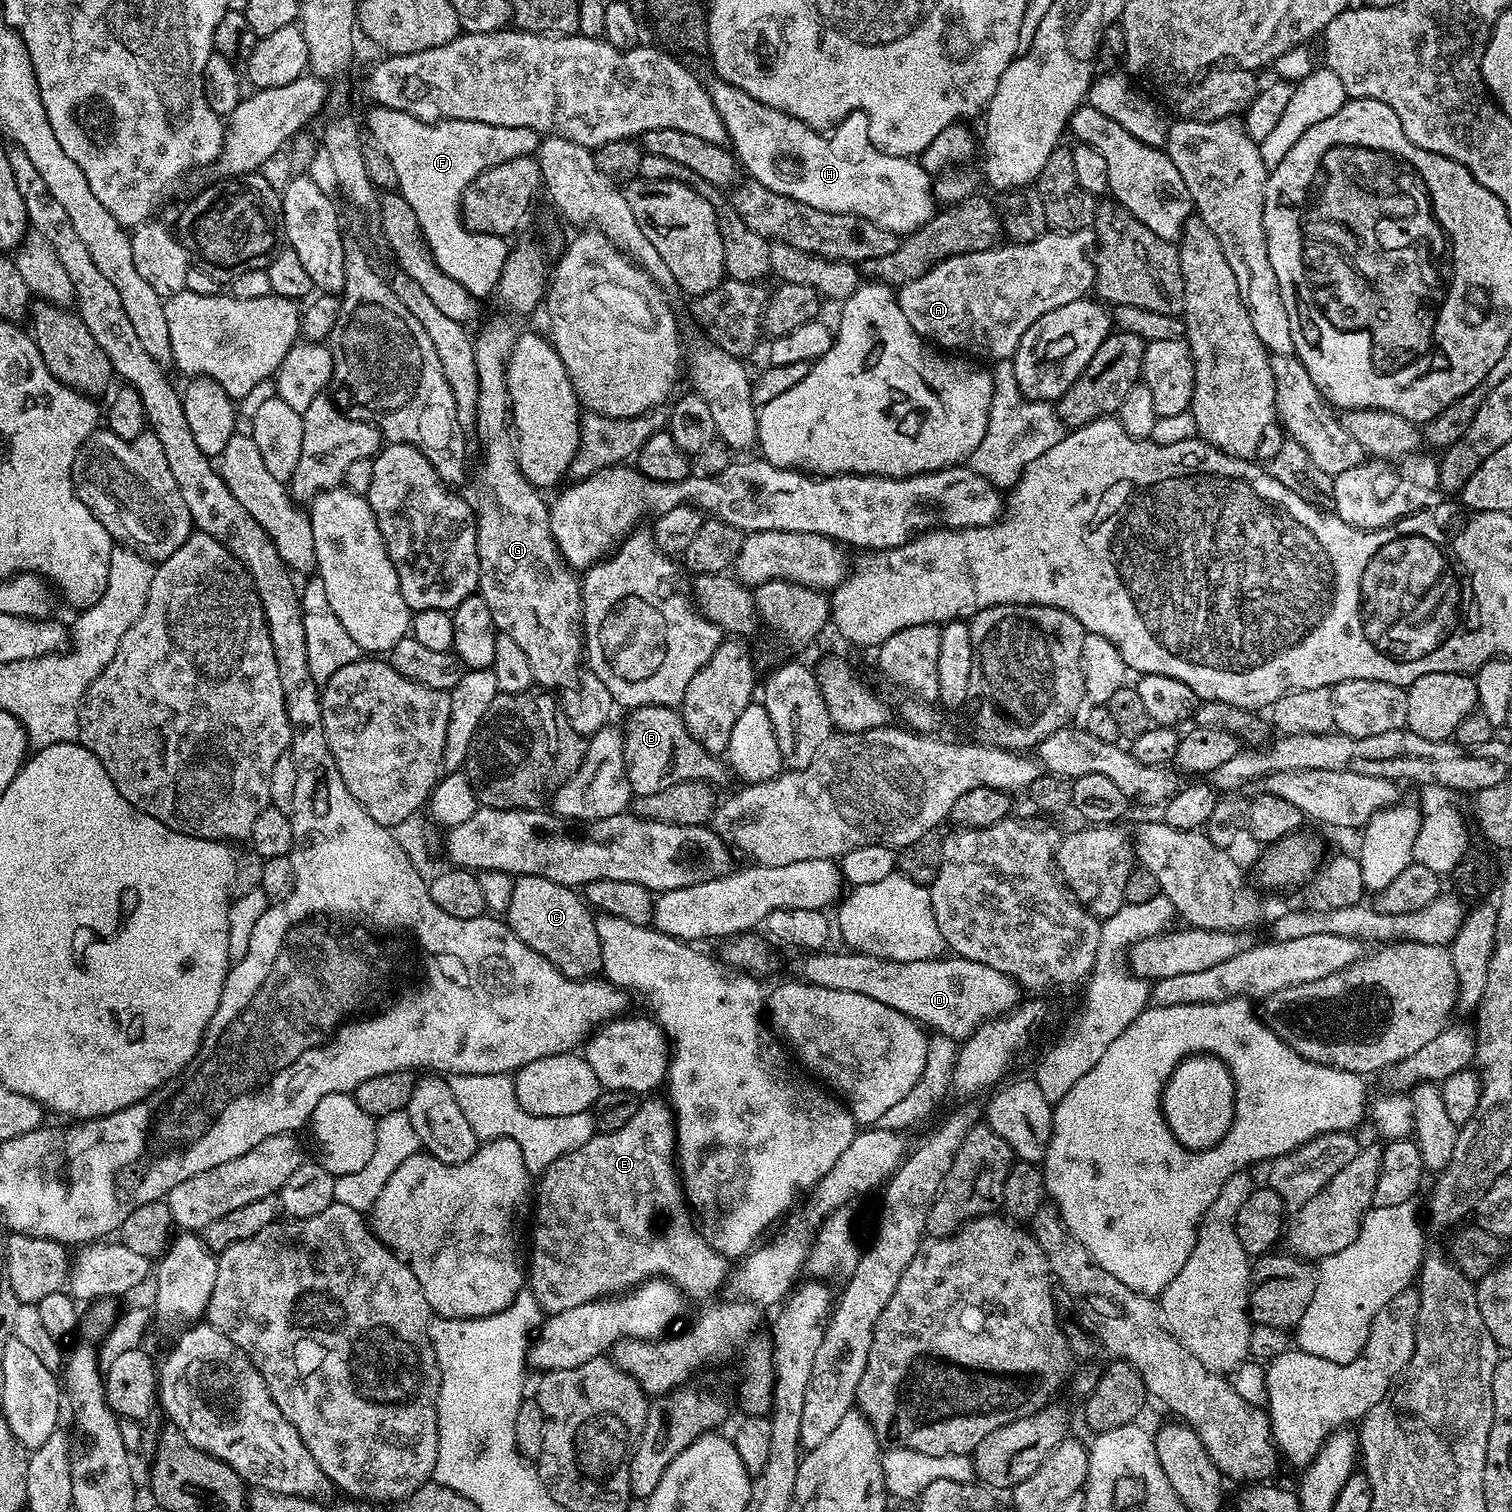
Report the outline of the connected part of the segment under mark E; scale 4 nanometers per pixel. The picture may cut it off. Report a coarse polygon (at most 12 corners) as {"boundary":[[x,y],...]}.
{"boundary":[[648,1098],[538,1180],[545,1313],[730,1267],[694,1227],[676,1117]]}

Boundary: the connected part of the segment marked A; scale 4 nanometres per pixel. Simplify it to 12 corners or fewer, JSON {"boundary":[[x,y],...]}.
{"boundary":[[1095,231],[939,260],[899,285],[941,349],[1011,360],[1085,299]]}

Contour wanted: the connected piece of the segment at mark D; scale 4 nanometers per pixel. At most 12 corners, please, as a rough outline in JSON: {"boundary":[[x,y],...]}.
{"boundary":[[801,955],[801,981],[882,1002],[963,1042],[1022,988],[953,955]]}

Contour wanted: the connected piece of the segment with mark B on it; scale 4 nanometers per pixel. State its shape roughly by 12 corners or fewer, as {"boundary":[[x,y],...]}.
{"boundary":[[667,704],[633,708],[624,764],[636,796],[702,780],[726,764]]}

